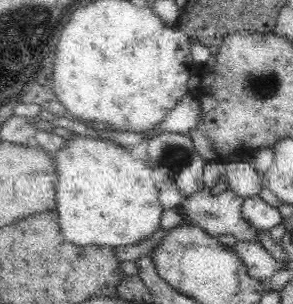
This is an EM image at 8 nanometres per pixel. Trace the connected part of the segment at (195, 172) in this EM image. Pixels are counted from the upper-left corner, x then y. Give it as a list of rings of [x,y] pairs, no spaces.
[[[162,132],[148,139],[147,148],[153,168],[172,177],[184,199],[202,191],[206,160],[196,151],[191,136]]]

